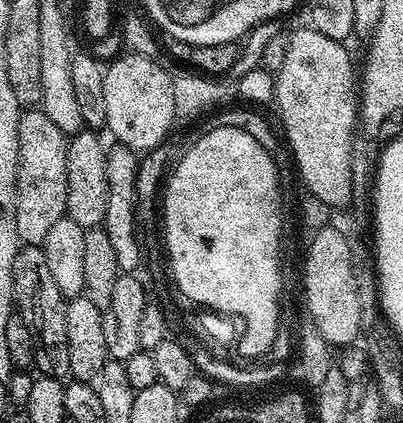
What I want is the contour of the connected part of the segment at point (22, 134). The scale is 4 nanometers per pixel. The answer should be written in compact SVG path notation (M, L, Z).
M28 109L18 121L18 169L16 170L16 228L21 244L43 244L46 233L59 219L65 218L66 205L66 153L69 136L64 135L42 109Z

